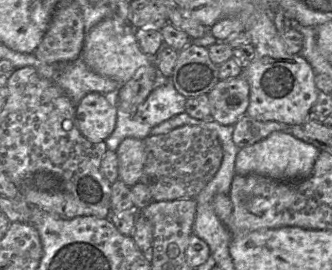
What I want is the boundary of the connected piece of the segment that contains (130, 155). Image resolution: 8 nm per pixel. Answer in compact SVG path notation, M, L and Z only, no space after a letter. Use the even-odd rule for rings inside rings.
M133 137L125 138L116 150L118 175L128 187L140 182L146 160L144 140Z

